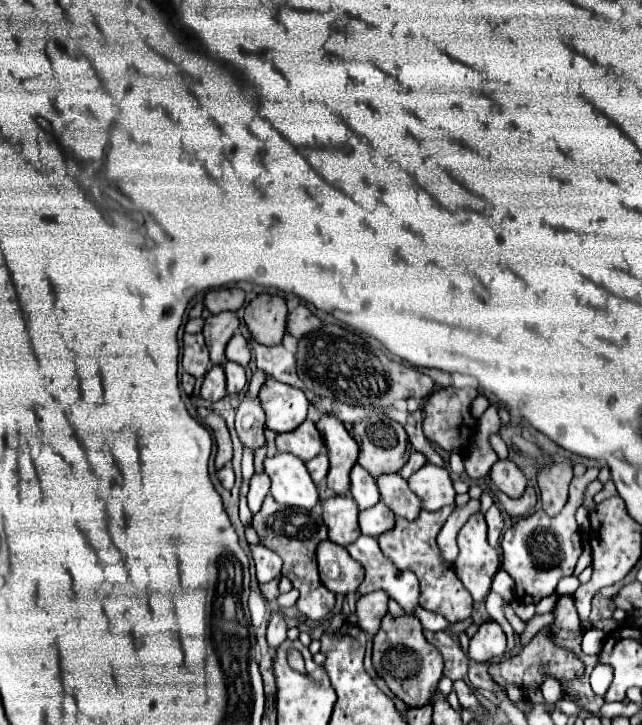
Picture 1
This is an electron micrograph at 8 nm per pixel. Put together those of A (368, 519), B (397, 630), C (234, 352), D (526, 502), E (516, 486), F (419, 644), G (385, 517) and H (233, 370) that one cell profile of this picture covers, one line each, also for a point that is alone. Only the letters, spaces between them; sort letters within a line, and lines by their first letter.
A G
B F
C
D
E
H

